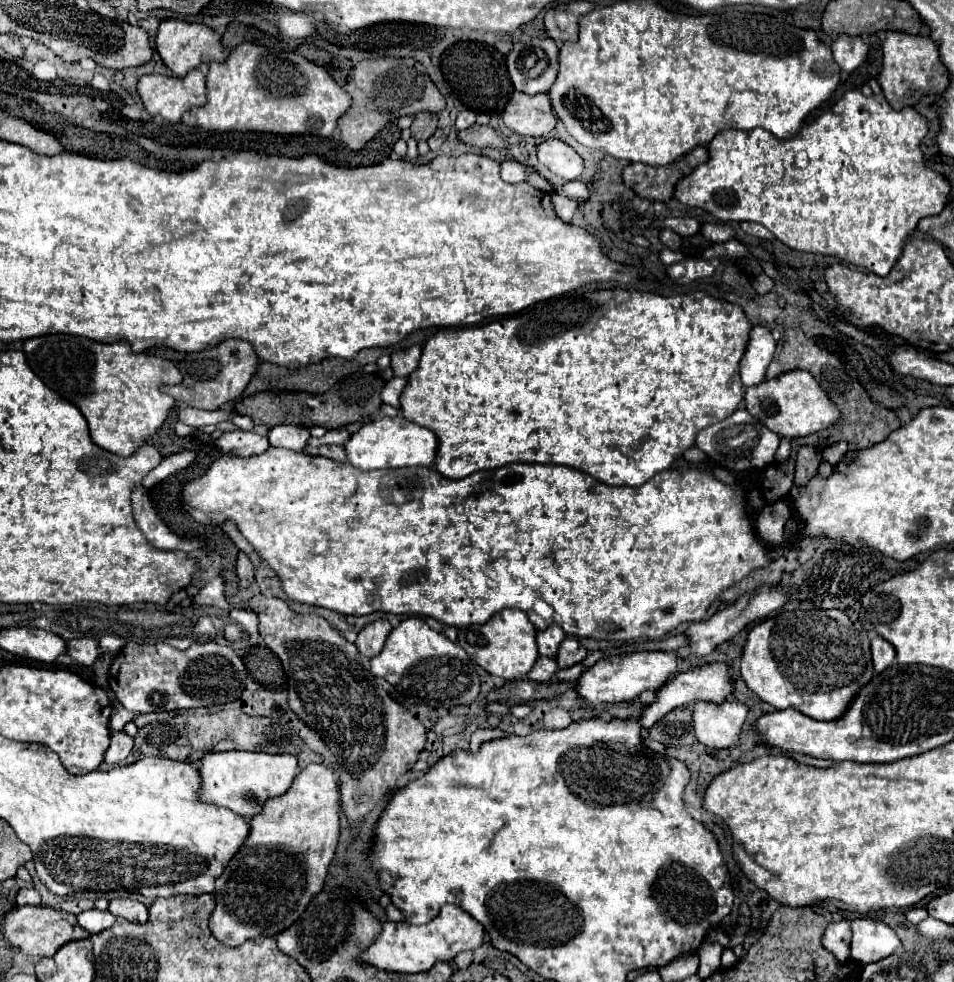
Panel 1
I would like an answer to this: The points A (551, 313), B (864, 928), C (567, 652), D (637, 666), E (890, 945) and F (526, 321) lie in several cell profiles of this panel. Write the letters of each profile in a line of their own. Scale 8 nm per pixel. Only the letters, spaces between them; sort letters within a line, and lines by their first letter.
A F
B E
C
D

